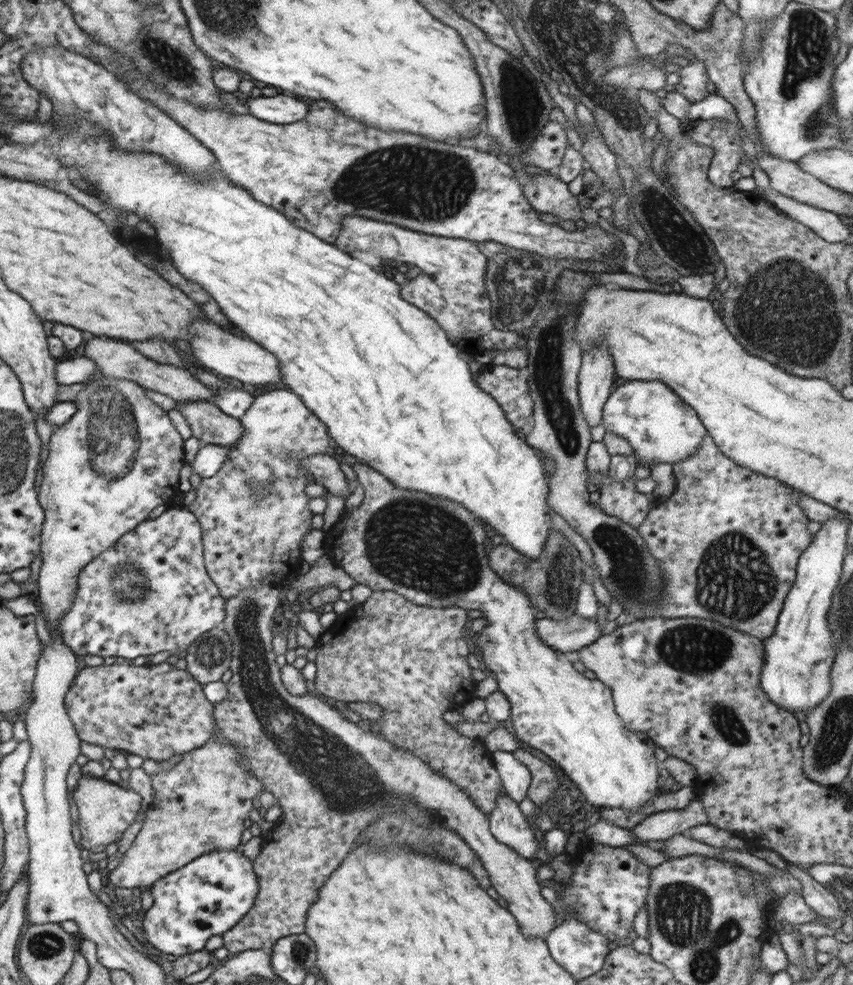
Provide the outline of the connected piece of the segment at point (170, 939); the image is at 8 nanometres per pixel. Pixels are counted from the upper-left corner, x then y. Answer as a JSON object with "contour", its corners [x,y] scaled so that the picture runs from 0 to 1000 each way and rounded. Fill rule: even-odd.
{"contour":[[[283,861],[256,863],[186,891],[176,899],[176,908],[181,916],[170,927],[164,947],[192,970],[213,971],[239,963],[247,950],[265,947],[293,926],[304,908],[304,891]]]}

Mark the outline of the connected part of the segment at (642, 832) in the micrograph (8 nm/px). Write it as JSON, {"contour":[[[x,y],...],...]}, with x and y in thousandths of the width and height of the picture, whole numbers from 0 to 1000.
{"contour":[[[814,810],[801,820],[760,827],[743,841],[739,841],[746,855],[760,853],[783,854],[785,850],[802,846],[812,839],[830,837],[830,827],[823,813]]]}

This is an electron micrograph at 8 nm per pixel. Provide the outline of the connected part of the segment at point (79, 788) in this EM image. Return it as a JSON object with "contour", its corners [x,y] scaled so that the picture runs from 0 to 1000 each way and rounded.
{"contour":[[[97,786],[87,800],[86,811],[93,826],[93,841],[96,847],[94,858],[107,866],[123,865],[124,861],[138,853],[143,853],[145,843],[157,835],[166,809],[155,801],[141,800],[137,796],[129,796],[122,790],[110,790],[106,786]]]}

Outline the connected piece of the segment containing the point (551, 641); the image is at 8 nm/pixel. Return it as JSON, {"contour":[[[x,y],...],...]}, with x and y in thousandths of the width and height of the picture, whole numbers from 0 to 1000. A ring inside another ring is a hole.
{"contour":[[[675,622],[658,630],[639,625],[628,630],[627,637],[633,651],[660,663],[679,661],[706,645],[701,628],[689,628]]]}

